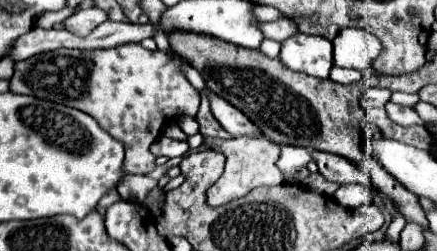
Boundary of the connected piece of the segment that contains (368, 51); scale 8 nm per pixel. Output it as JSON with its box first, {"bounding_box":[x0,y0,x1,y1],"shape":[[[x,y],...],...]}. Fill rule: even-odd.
{"bounding_box":[334,27,382,69],"shape":[[[346,27],[334,37],[334,65],[336,67],[354,67],[368,69],[374,59],[382,53],[382,43],[378,37],[366,29]]]}

